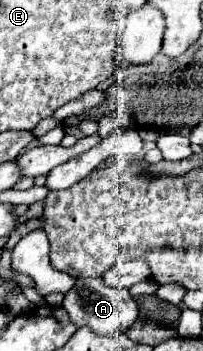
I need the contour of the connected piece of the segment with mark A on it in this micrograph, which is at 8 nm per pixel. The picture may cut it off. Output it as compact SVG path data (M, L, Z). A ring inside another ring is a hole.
M77 279L75 289L65 295L63 307L67 309L75 325L89 327L97 335L113 335L117 331L127 331L139 313L129 289L109 287L103 283L103 279Z

